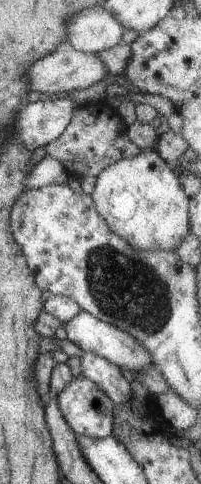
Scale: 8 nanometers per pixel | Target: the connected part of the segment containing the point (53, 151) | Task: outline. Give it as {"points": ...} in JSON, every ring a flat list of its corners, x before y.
{"points":[[105,100,80,105,61,136,46,145,46,157,59,160,68,176,78,180,83,177,97,177,105,167,119,162,122,158,137,156,142,151,131,142,127,129,124,120]]}

